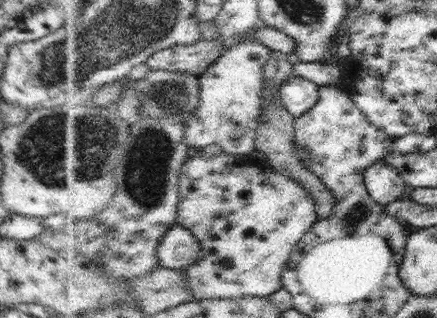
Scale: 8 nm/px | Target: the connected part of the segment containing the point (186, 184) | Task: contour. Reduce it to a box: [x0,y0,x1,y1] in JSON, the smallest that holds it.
[180,150,321,300]

